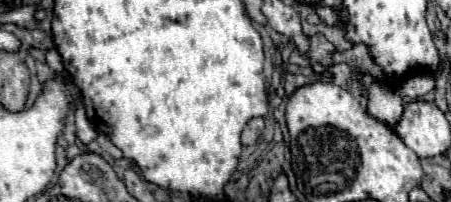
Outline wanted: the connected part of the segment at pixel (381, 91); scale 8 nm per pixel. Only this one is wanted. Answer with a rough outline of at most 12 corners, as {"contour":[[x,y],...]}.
{"contour":[[391,86],[369,88],[367,112],[385,124],[403,116],[403,100]]}

